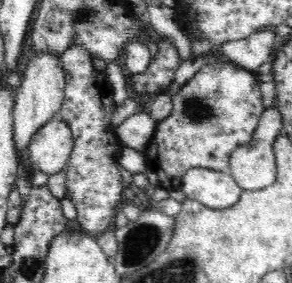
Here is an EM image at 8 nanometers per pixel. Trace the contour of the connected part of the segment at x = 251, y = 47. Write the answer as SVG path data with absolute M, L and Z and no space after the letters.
M271 31L253 32L247 38L223 42L218 54L243 70L256 73L259 66L270 59L275 38L276 35Z

